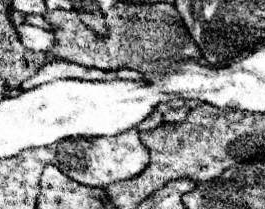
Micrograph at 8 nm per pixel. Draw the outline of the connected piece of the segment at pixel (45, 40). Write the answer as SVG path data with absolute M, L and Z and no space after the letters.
M19 24L17 26L17 34L19 34L21 42L29 50L49 52L51 46L53 46L53 34L49 30L43 30L43 28L37 28L37 26L29 26L29 24Z

